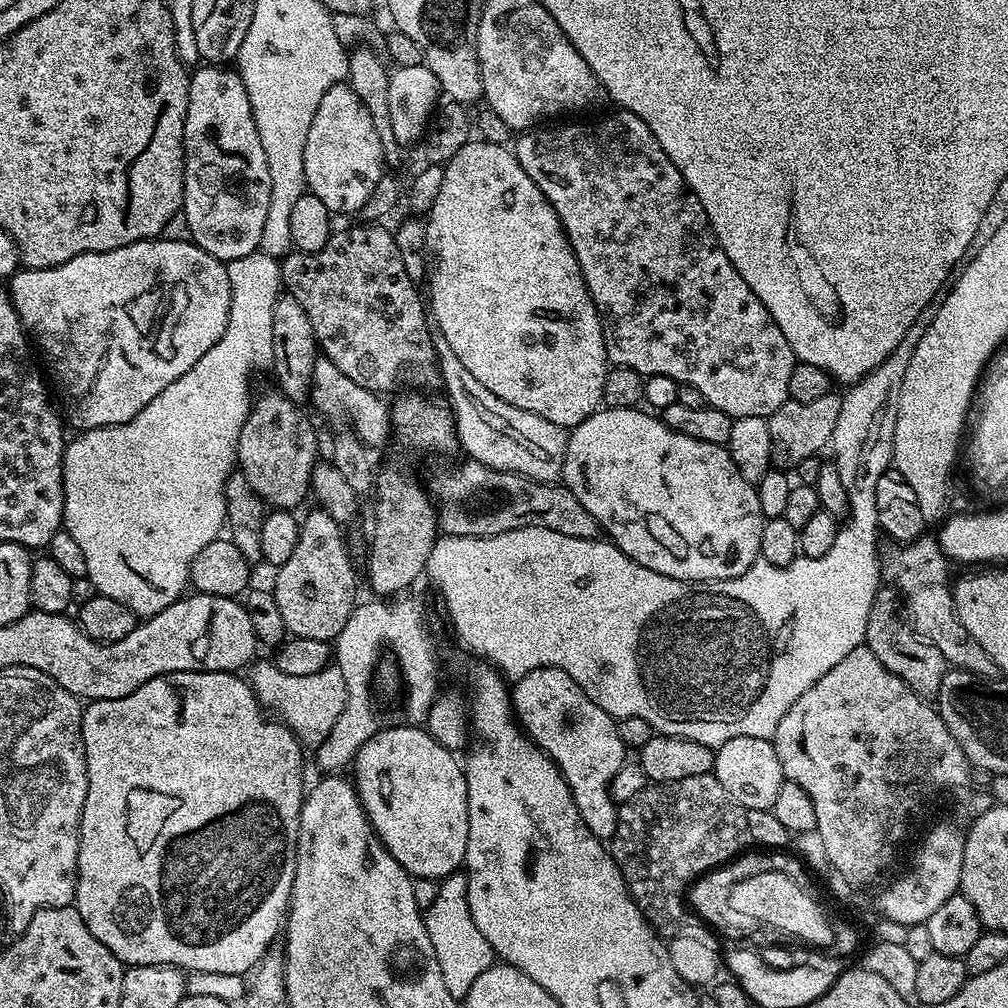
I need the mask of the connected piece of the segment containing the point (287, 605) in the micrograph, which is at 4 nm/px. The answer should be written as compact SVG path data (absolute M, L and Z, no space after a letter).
M315 511L300 520L298 546L294 554L275 569L276 585L271 585L270 590L278 602L282 622L286 622L292 636L332 642L341 634L358 603L356 568L344 541L345 529L330 518L330 514Z

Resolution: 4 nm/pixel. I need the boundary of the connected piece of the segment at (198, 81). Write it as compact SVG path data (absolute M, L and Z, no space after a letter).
M228 66L200 67L188 81L182 220L184 216L188 223L191 243L227 262L260 247L260 220L266 220L266 210L270 210L270 166L266 166L240 73Z

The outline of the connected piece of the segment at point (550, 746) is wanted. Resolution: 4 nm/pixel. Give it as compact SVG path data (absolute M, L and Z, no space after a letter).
M530 670L511 685L510 691L512 710L520 727L566 778L582 822L600 840L611 841L616 834L618 805L612 801L610 782L626 763L626 749L622 738L618 738L614 717L592 701L566 670Z

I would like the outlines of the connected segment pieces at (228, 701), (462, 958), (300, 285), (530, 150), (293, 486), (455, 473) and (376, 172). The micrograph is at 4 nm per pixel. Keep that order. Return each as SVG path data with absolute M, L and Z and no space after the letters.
M171 672L165 676L154 678L134 694L126 694L126 698L114 698L113 700L93 700L83 709L80 717L80 733L84 743L86 754L86 774L88 785L86 786L86 802L82 806L82 818L80 819L80 845L78 846L78 862L76 863L76 899L74 907L78 914L82 914L82 922L106 950L113 952L115 956L126 966L154 966L155 964L168 964L172 968L179 968L185 973L209 972L210 974L228 974L244 976L251 973L268 948L273 947L272 940L281 935L282 925L286 920L289 903L292 899L292 883L294 882L294 870L296 869L296 843L298 842L298 830L300 829L300 808L304 805L306 795L306 783L304 784L304 755L300 739L279 720L273 718L266 711L263 704L253 692L253 687L243 675L231 672Z
M463 871L451 872L439 881L440 889L423 913L426 934L430 934L430 942L434 945L434 958L438 958L438 970L442 970L442 982L446 982L446 990L457 1000L463 1001L474 981L486 974L486 970L494 963L494 953L490 942L486 942L482 930L474 923L470 915L468 901L468 878Z
M364 222L359 226L361 228L348 228L345 232L333 231L326 246L317 252L289 252L280 260L280 278L283 291L296 298L305 310L319 341L319 351L334 362L350 382L371 392L385 394L407 380L416 380L431 372L433 375L438 363L430 340L432 328L425 297L422 292L420 297L417 281L406 274L395 235L389 229L387 232L380 222Z
M623 110L613 111L613 116L604 116L601 120L592 120L589 124L560 124L557 128L537 126L531 130L524 130L514 143L514 151L522 170L534 178L534 182L542 190L542 194L554 206L560 224L568 241L572 244L574 254L578 258L578 266L582 270L582 278L588 287L590 298L600 315L604 345L608 355L609 365L618 368L629 368L640 376L666 374L666 378L674 378L680 385L695 386L706 398L708 408L717 408L724 416L730 416L733 421L738 419L754 419L756 417L770 417L778 406L782 406L790 398L788 387L792 384L792 371L798 368L796 355L790 350L790 342L786 342L780 329L779 319L768 313L766 305L760 301L760 296L748 285L748 280L741 269L735 268L726 258L719 238L708 221L706 210L702 210L702 202L690 189L688 183L678 174L678 166L670 162L666 150L658 146L658 138L650 134L650 126L642 122L632 112Z
M279 390L264 392L255 397L252 409L248 412L246 422L242 426L242 434L238 438L236 458L239 471L246 474L250 486L263 498L265 505L276 510L296 510L304 499L309 499L312 486L312 471L318 462L316 456L316 428L312 420L303 412L299 403L284 396Z
M467 458L457 468L436 472L427 489L433 501L438 502L438 528L446 536L493 536L518 530L522 526L542 526L570 534L570 538L597 539L601 535L600 523L574 498L563 482L547 484L519 476L516 472L503 472Z
M347 83L336 84L326 90L325 97L314 114L314 122L310 122L310 134L306 134L306 150L304 151L306 166L306 182L308 191L313 192L333 214L340 212L359 213L360 208L374 194L381 176L385 175L386 165L383 158L382 142L378 142L378 130L370 119L370 110L366 110L360 96Z

